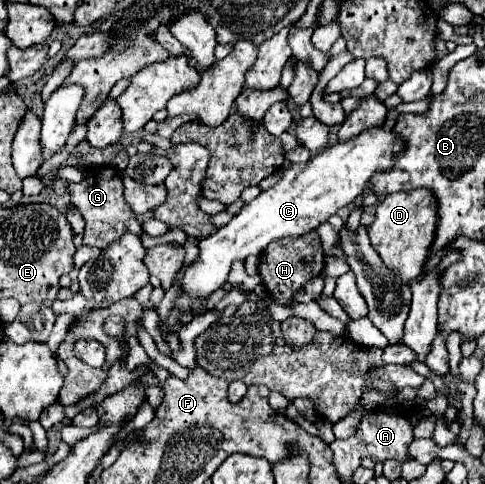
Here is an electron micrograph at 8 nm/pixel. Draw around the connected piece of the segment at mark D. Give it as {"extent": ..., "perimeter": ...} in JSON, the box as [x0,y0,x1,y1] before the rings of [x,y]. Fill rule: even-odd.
{"extent":[367,188,437,284],"perimeter":[[[427,188],[389,194],[383,202],[377,204],[375,220],[371,226],[367,226],[373,248],[377,250],[385,266],[389,266],[389,270],[397,270],[397,276],[403,284],[413,282],[413,278],[421,274],[429,246],[435,238],[433,226],[437,224],[437,204],[433,200],[435,198]]]}

